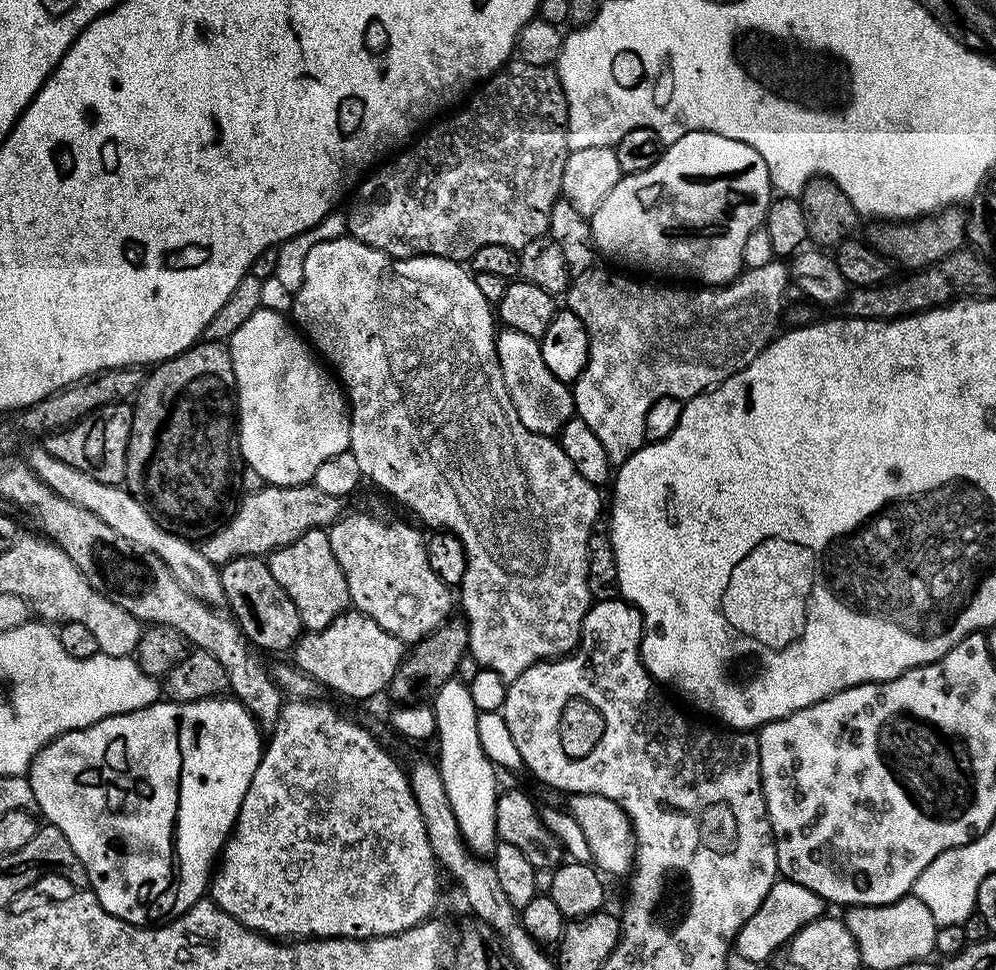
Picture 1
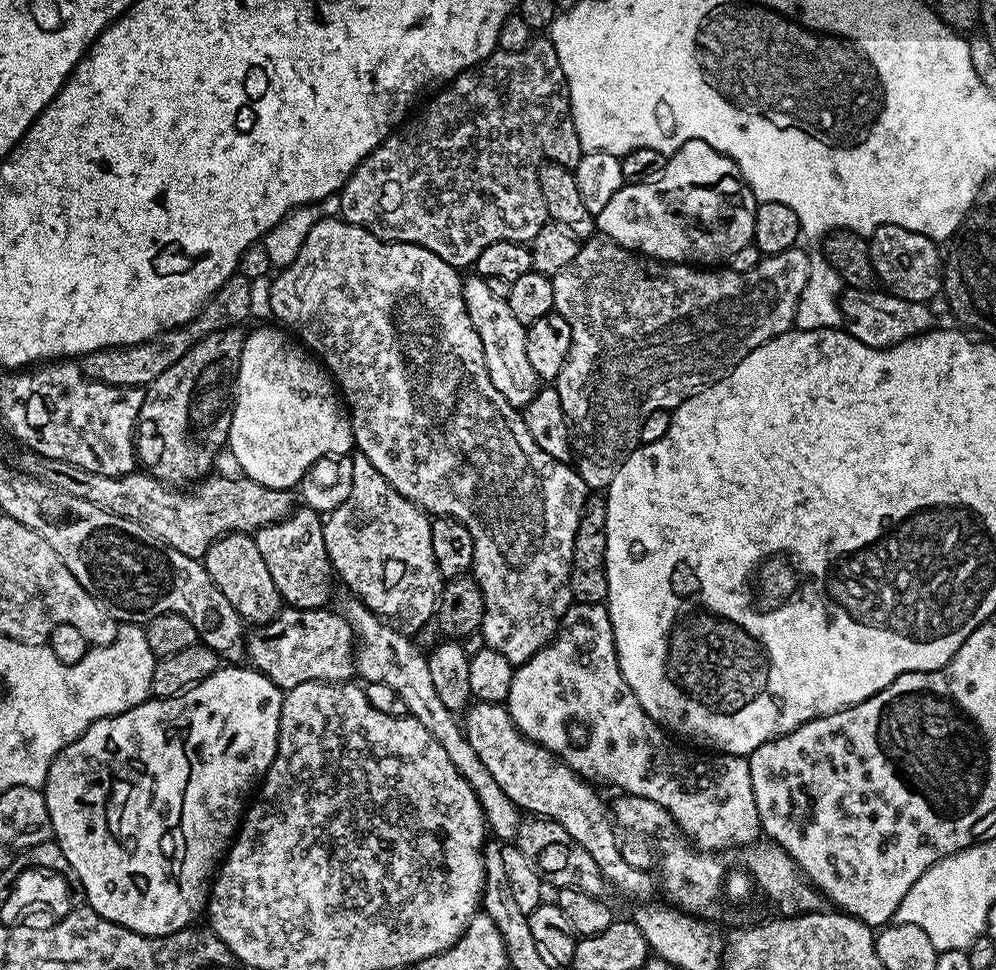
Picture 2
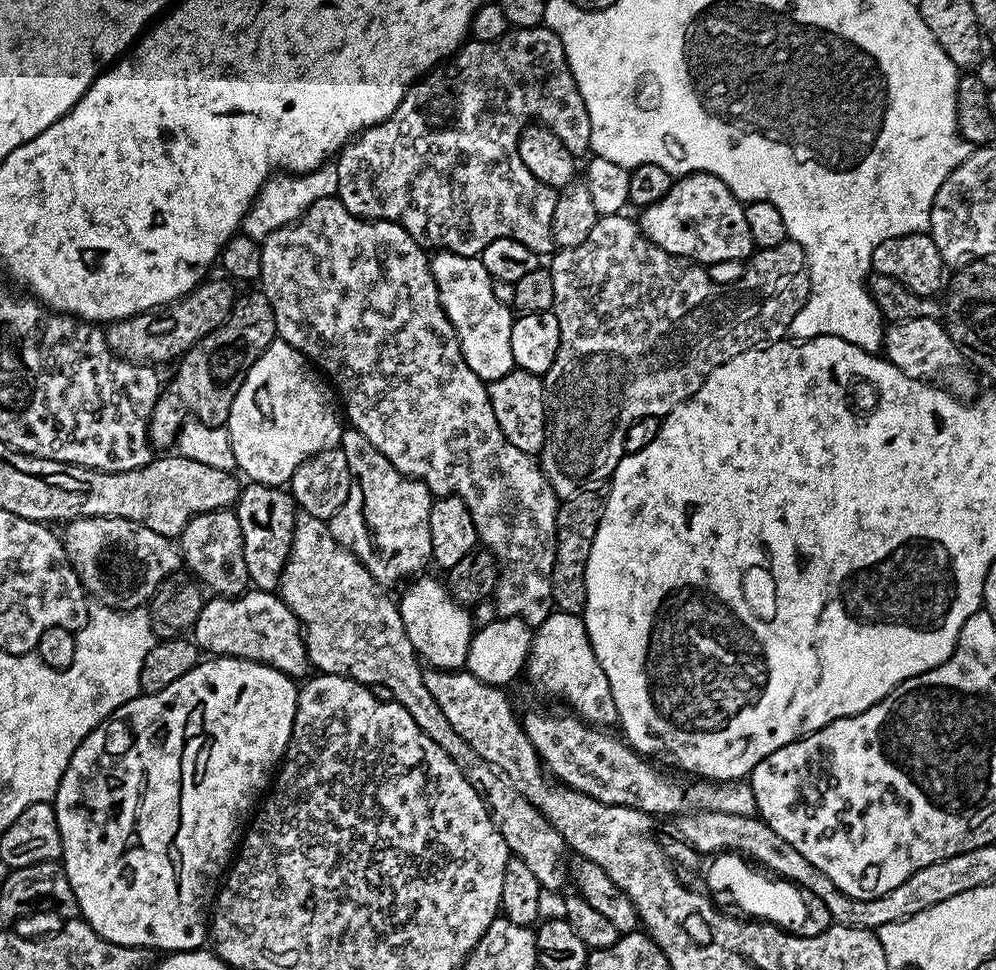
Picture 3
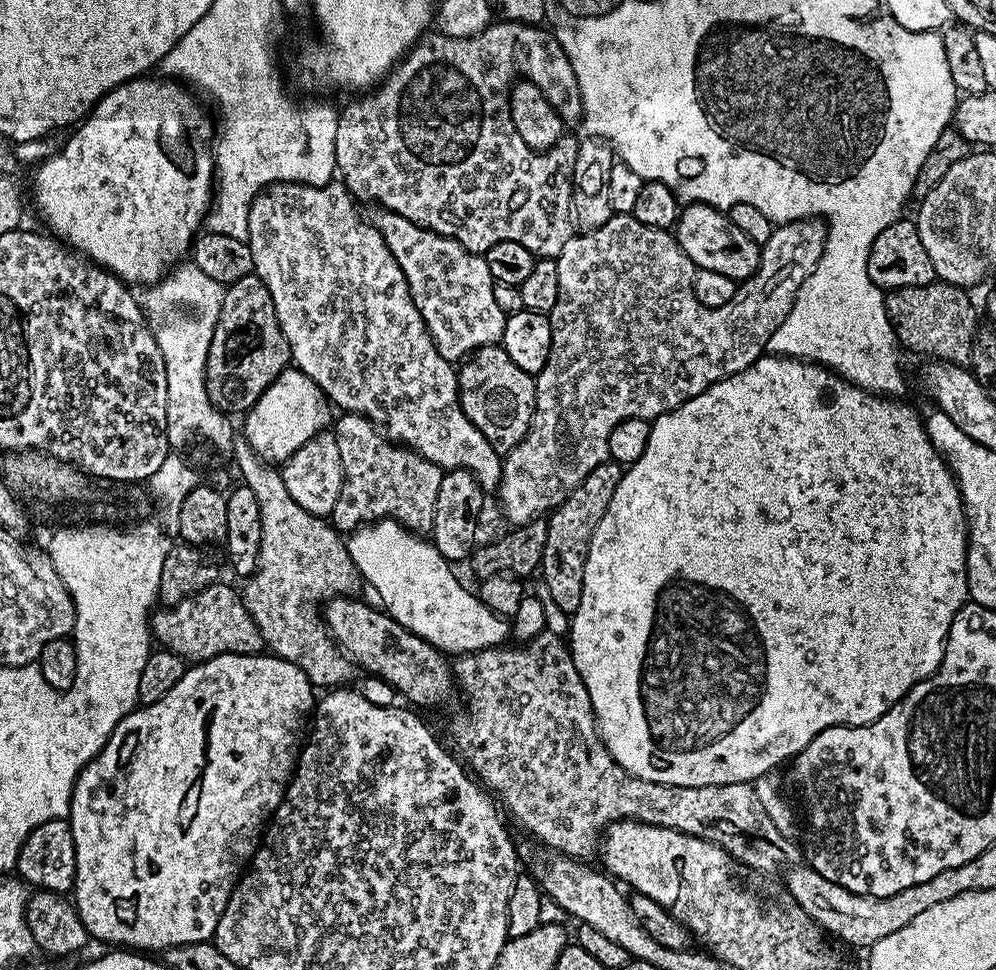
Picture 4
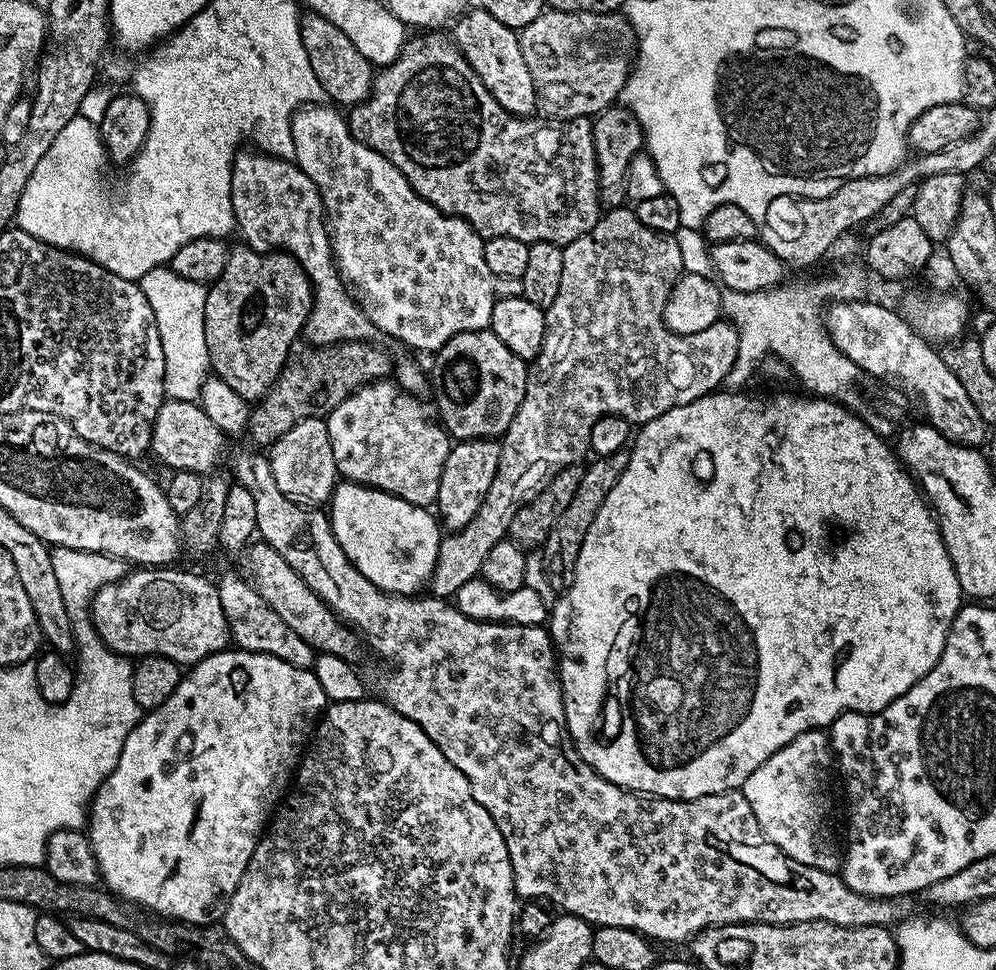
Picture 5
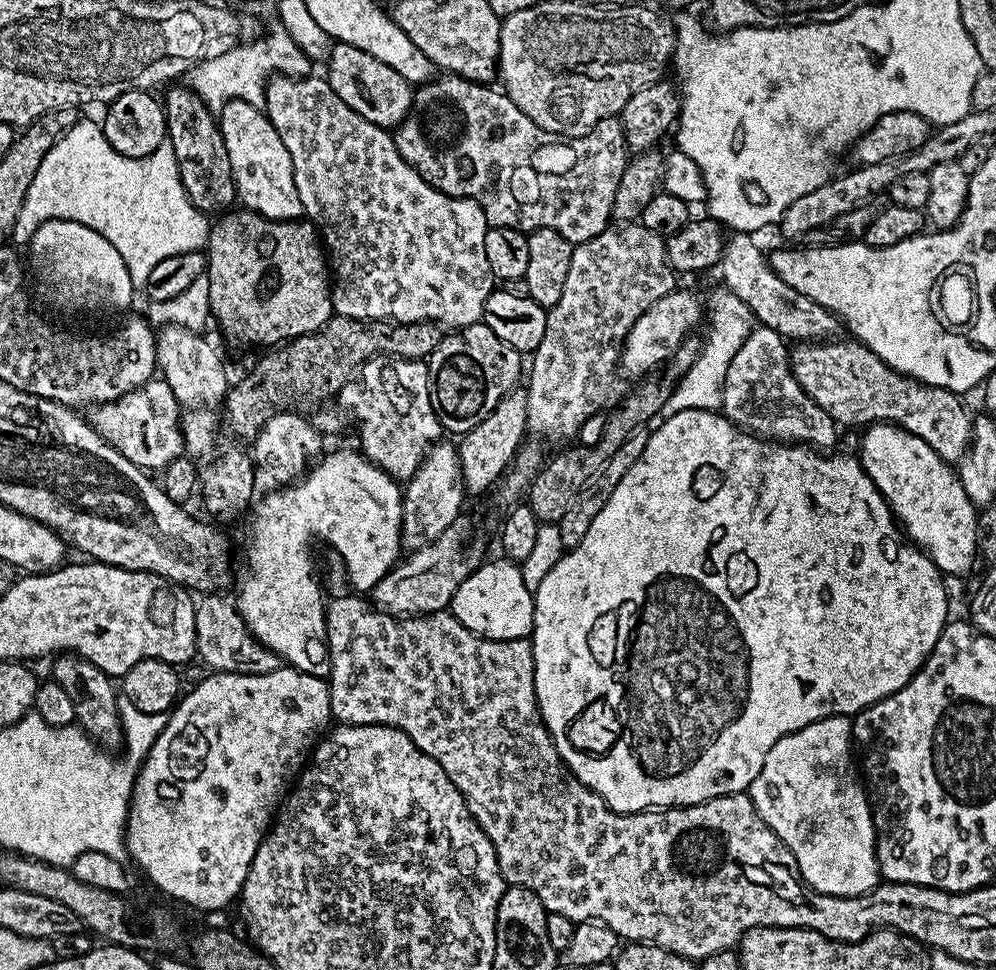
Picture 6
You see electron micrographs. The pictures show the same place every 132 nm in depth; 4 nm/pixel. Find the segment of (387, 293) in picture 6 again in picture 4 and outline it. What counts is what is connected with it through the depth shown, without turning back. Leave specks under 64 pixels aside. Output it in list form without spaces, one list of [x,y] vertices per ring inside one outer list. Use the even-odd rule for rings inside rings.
[[[380,210],[377,213],[374,217],[375,226],[406,278],[414,306],[418,306],[424,325],[436,343],[438,354],[450,362],[460,362],[478,348],[499,345],[504,339],[506,313],[500,309],[498,302],[494,302],[494,281],[483,255],[466,250],[457,240],[440,236],[393,212]]]

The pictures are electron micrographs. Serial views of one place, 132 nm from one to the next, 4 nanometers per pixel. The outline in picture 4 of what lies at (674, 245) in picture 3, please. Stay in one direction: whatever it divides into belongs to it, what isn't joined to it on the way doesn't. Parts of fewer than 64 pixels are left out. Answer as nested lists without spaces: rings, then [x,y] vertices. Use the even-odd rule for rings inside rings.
[[[689,204],[681,211],[674,225],[674,235],[680,248],[693,262],[696,268],[715,270],[717,274],[726,274],[734,281],[749,280],[758,270],[761,245],[756,244],[719,208],[708,204]]]

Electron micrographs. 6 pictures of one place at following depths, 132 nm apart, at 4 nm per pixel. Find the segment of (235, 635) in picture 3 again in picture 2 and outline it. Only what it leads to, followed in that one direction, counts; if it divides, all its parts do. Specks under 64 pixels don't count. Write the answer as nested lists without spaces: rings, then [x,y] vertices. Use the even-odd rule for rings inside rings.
[[[284,606],[270,623],[253,627],[246,636],[246,656],[251,667],[264,673],[270,678],[270,682],[277,684],[282,690],[311,680],[325,680],[327,684],[351,681],[356,672],[356,637],[352,635],[348,619],[339,611],[331,612],[330,609],[328,606],[322,608]]]

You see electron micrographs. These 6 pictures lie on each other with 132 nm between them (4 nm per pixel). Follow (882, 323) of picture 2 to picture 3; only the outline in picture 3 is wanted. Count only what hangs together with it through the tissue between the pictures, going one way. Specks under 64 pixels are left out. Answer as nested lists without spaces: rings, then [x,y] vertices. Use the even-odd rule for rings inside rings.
[[[923,316],[887,325],[882,348],[885,359],[898,366],[907,377],[929,382],[941,379],[943,387],[965,402],[973,401],[979,395],[977,375],[964,365],[961,352],[954,346],[947,328],[937,317]]]

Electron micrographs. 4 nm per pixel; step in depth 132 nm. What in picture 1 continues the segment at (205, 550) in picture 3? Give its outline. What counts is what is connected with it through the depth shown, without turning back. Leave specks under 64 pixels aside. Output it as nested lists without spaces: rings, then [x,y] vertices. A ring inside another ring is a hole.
[[[239,556],[220,568],[225,597],[232,600],[231,615],[239,624],[249,644],[268,652],[284,652],[295,649],[297,640],[305,631],[298,609],[290,602],[290,594],[278,586],[274,574],[270,574],[267,559],[258,556]]]

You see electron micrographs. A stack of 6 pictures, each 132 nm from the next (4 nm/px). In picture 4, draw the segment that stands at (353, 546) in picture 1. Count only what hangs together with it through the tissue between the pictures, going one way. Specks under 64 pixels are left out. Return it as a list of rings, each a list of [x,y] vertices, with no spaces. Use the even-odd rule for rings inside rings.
[[[344,414],[341,417],[341,420],[339,417],[335,421],[334,431],[338,442],[338,454],[342,458],[344,481],[330,517],[332,527],[341,534],[351,534],[369,522],[389,519],[398,521],[417,534],[431,533],[434,526],[434,502],[438,502],[438,486],[442,486],[445,469],[422,458],[420,453],[404,447],[403,444],[393,444],[365,416]]]

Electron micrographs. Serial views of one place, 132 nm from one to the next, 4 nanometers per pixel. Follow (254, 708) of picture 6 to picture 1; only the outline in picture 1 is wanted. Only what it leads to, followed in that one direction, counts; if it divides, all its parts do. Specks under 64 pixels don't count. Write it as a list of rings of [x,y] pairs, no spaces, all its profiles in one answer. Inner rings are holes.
[[[213,698],[196,700],[193,704],[173,704],[157,702],[137,712],[127,712],[121,716],[108,716],[88,728],[79,728],[73,732],[64,732],[48,743],[38,754],[32,757],[32,764],[26,773],[30,782],[30,790],[34,790],[36,808],[39,815],[47,823],[52,824],[62,834],[66,834],[66,842],[74,846],[74,854],[82,862],[88,875],[90,890],[102,902],[102,906],[114,918],[122,918],[131,924],[147,925],[149,922],[167,922],[184,912],[191,910],[205,895],[210,884],[210,873],[214,861],[219,857],[223,847],[228,843],[236,827],[238,810],[242,806],[242,798],[246,798],[246,790],[250,786],[250,778],[254,778],[254,770],[258,770],[258,762],[262,755],[261,725],[241,706],[235,698]]]

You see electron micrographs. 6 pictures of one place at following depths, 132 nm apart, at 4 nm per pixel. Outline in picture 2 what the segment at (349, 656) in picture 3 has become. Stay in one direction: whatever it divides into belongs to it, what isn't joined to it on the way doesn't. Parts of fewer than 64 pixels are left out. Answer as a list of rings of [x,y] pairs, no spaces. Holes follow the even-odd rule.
[[[349,599],[349,604],[342,608],[342,615],[348,619],[352,627],[352,635],[356,637],[356,672],[361,681],[368,684],[385,684],[390,690],[395,690],[398,698],[402,698],[407,715],[413,716],[446,750],[450,762],[454,762],[454,770],[466,778],[466,782],[474,790],[484,812],[484,823],[487,831],[492,832],[497,841],[512,842],[516,839],[516,831],[522,819],[522,813],[506,794],[502,794],[502,786],[494,782],[490,770],[482,766],[482,758],[474,754],[474,746],[464,737],[464,729],[457,713],[449,710],[438,698],[438,690],[434,690],[434,681],[430,679],[430,666],[427,655],[419,652],[406,637],[399,627],[393,626],[389,621],[375,616],[366,605],[359,600]]]

